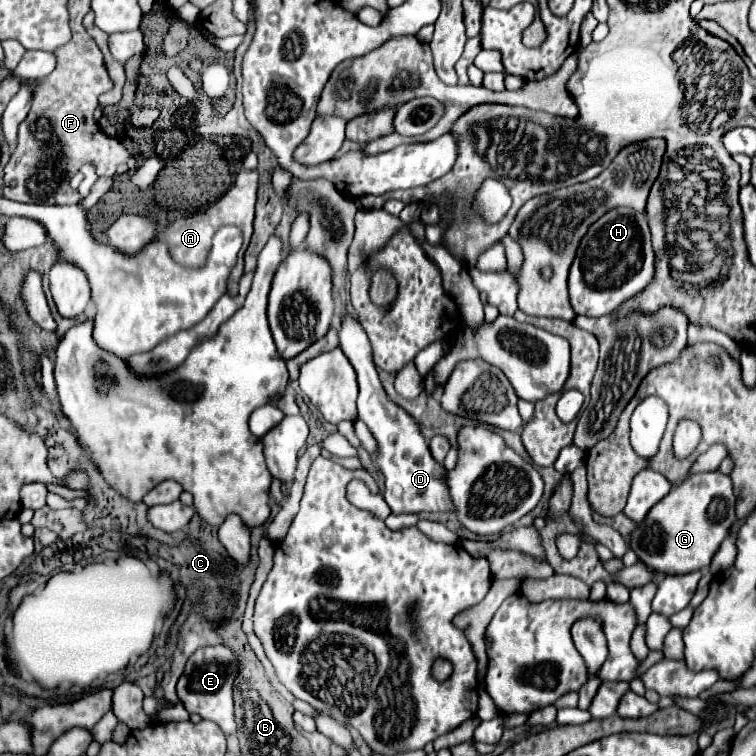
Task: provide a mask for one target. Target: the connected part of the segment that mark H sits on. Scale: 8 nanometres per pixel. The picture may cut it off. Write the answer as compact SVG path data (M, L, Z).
M613 208L601 216L595 224L589 226L589 232L583 236L573 264L569 268L569 300L577 314L585 316L607 316L623 300L631 298L635 292L645 288L653 280L655 252L651 248L651 232L647 226L645 214L633 208Z

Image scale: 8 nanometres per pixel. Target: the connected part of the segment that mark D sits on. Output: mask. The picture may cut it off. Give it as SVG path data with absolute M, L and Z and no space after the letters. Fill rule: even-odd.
M349 312L341 320L339 330L339 346L345 352L345 356L351 360L357 380L359 380L359 398L357 398L357 410L359 420L363 420L375 440L379 442L379 452L375 454L375 462L385 474L385 502L389 504L393 514L419 514L419 512L441 512L441 510L453 510L453 504L449 500L449 492L445 488L445 468L433 460L425 436L419 432L419 426L413 422L413 418L393 404L385 390L381 388L377 368L373 364L371 356L371 344L361 330L361 324L357 318L353 318Z

